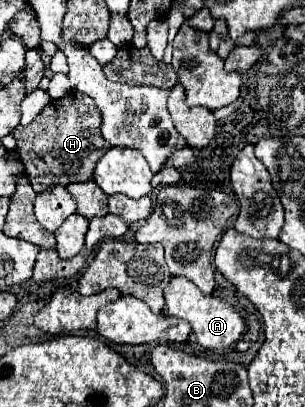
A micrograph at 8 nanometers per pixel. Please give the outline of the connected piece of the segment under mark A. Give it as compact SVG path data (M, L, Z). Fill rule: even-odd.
M183 276L171 278L169 286L165 288L165 300L167 300L167 314L187 320L197 336L197 344L201 344L203 348L229 348L233 346L233 342L239 340L239 336L245 330L245 322L235 312L233 306L221 302L215 296L205 296L193 282L189 282Z

